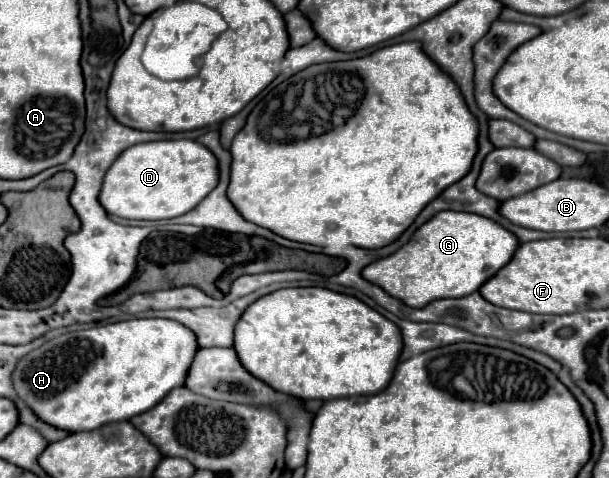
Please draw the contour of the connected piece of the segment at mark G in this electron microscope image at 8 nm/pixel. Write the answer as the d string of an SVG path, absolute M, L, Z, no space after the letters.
M439 212L417 228L411 240L395 254L365 266L361 276L403 304L423 308L439 298L473 294L511 260L517 246L517 236L489 218L467 212Z

